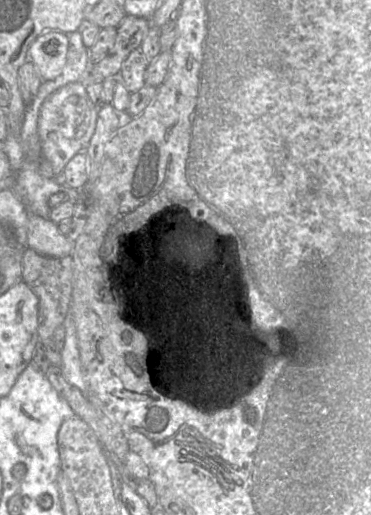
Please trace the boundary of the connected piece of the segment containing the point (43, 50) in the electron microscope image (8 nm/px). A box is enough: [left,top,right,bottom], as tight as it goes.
[28,31,69,81]

